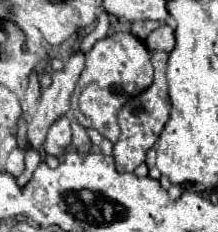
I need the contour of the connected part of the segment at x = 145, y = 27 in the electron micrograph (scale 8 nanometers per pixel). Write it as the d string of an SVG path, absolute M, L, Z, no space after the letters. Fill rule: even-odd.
M135 21L131 25L131 33L137 37L137 39L145 39L153 29L157 29L159 25L165 25L165 23L159 23L159 21Z

